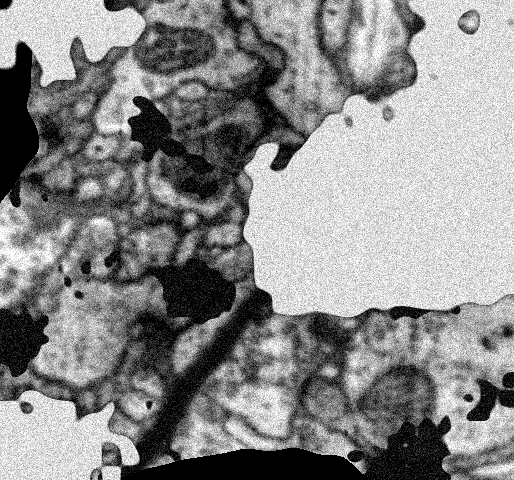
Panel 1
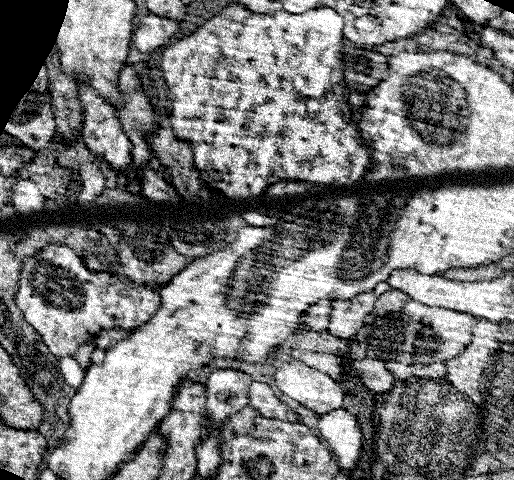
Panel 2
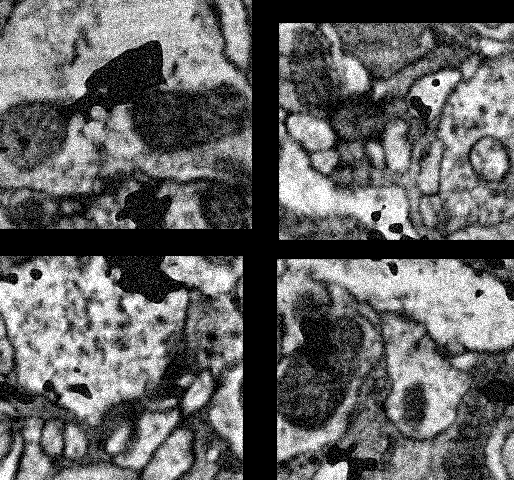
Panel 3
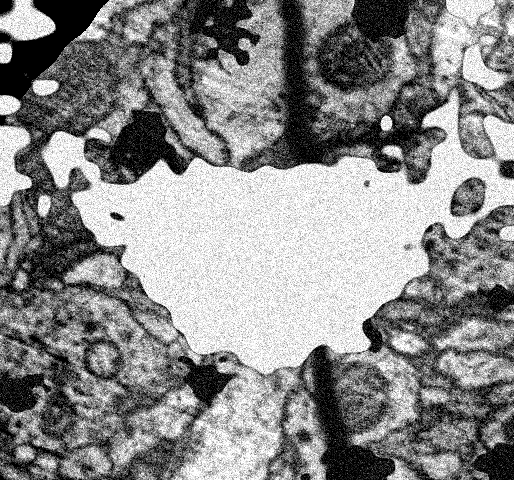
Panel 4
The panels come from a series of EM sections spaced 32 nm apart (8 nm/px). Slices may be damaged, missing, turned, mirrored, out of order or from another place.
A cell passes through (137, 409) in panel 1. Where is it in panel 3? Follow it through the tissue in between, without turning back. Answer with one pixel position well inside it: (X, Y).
(53, 441)

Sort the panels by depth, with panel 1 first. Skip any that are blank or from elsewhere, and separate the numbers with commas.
1, 2, 4, 3

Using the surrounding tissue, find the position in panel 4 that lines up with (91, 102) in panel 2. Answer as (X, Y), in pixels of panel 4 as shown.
(501, 371)

